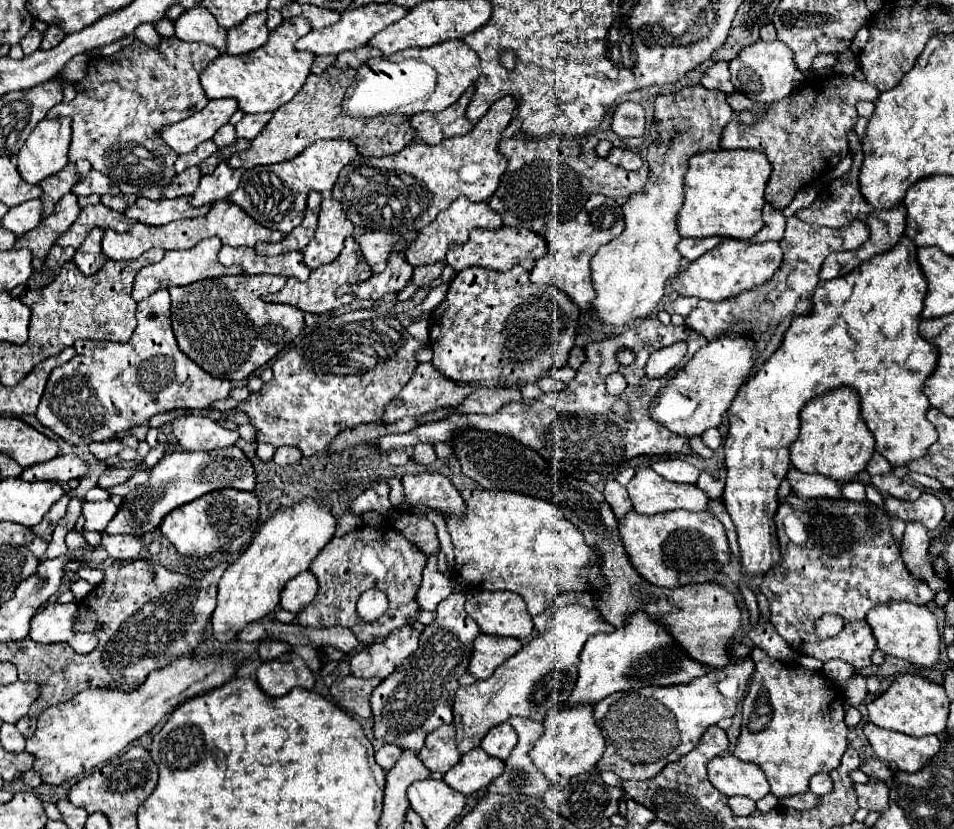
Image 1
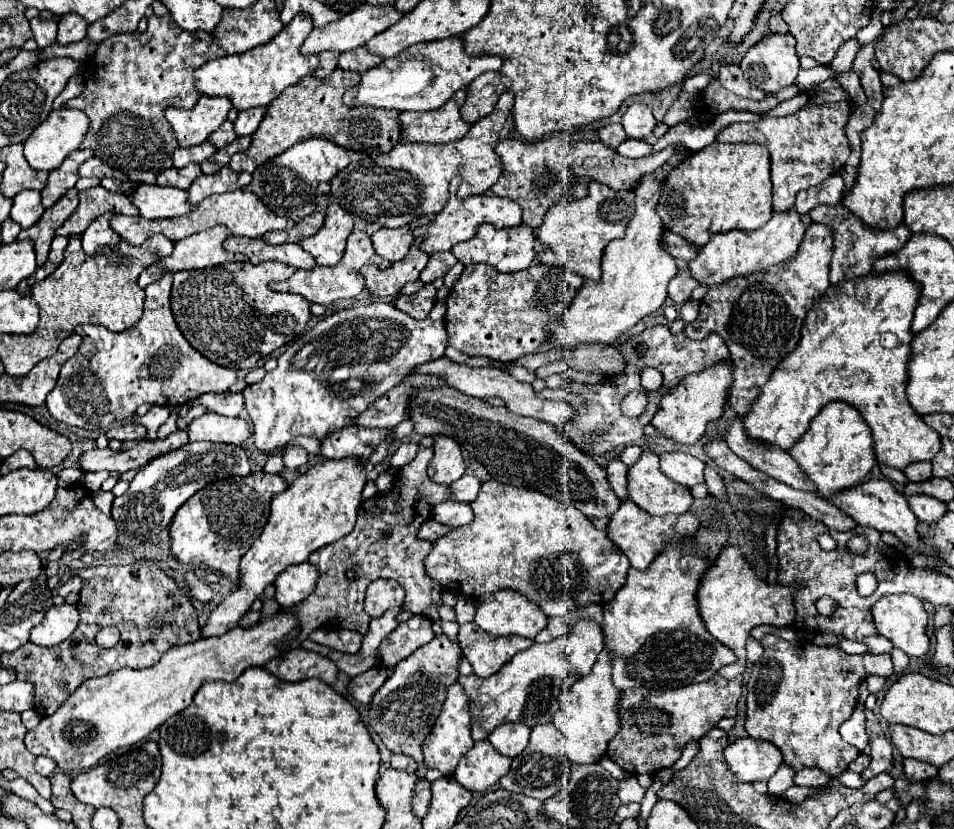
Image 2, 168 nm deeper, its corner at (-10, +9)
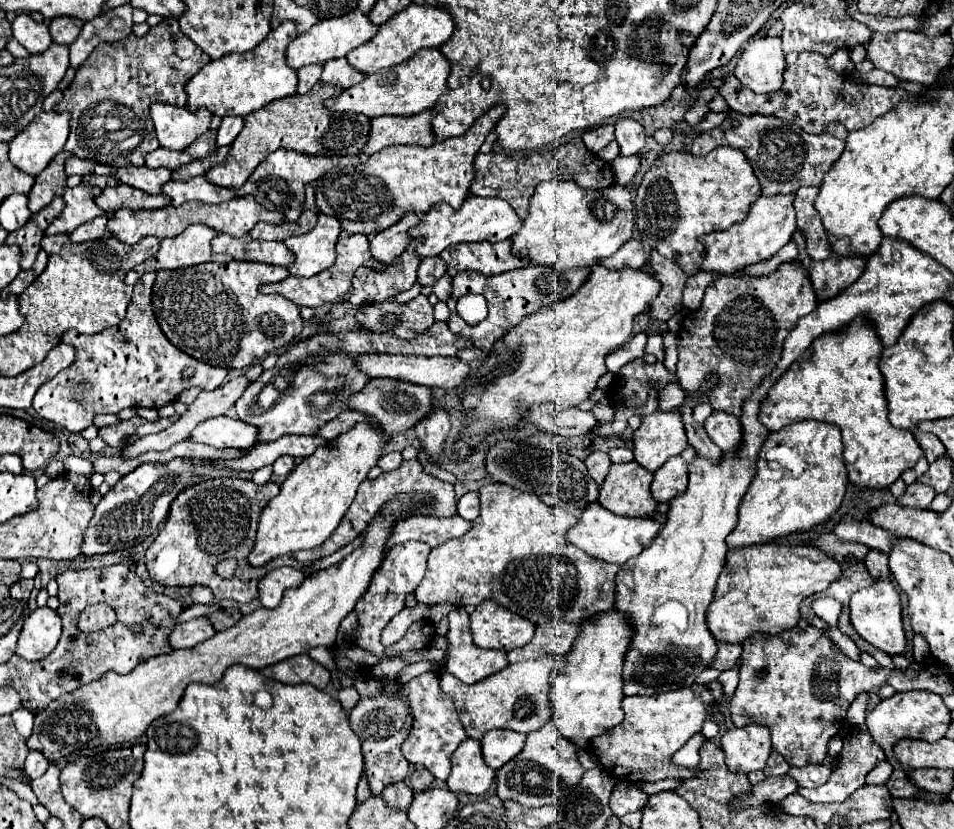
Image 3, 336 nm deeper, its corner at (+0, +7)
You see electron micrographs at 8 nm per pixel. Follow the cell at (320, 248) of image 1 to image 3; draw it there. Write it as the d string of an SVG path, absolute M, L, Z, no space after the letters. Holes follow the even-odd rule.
M321 213L307 235L285 239L283 243L295 255L295 261L287 267L289 273L295 277L313 277L329 269L335 263L335 243L339 233L339 221Z

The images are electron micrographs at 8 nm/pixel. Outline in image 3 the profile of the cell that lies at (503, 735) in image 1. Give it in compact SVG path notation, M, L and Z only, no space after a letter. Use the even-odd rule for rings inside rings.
M507 729L487 731L485 737L481 739L483 759L495 771L501 769L501 765L509 763L517 753L521 753L523 745L525 745L525 735Z

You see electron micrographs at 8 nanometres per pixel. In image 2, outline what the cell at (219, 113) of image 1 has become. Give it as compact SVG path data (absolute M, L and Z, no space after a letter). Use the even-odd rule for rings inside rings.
M201 97L193 109L165 109L165 119L171 123L177 143L181 147L193 147L203 143L233 109L233 103L225 97Z

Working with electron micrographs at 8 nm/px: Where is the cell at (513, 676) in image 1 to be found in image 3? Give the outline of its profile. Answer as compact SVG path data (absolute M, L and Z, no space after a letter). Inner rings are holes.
M541 655L531 661L521 661L507 665L503 671L475 683L475 685L465 685L459 679L455 679L451 673L443 673L441 679L441 689L447 693L455 709L459 713L459 721L463 729L467 731L467 737L471 739L481 739L487 731L491 729L511 729L511 731L521 731L521 733L531 733L541 729L549 717L549 675L557 665L563 665L563 657L549 657Z

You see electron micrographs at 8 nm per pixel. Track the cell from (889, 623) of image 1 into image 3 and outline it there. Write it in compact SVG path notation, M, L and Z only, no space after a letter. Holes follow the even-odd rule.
M889 579L875 581L871 587L865 587L851 595L849 603L849 619L853 629L873 647L887 651L887 653L903 653L905 651L905 631L901 623L901 599L897 589L891 585Z

